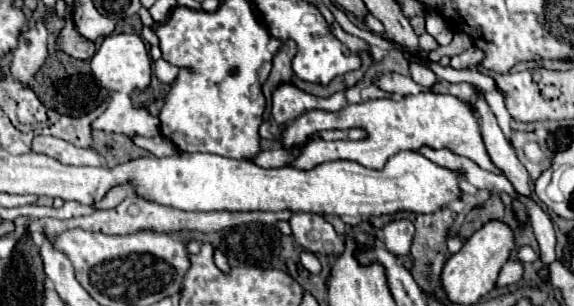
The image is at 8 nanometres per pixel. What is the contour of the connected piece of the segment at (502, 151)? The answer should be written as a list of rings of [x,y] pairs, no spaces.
[[[484,98],[476,100],[476,114],[480,116],[480,124],[482,124],[482,140],[484,146],[492,158],[492,162],[504,172],[504,176],[512,182],[514,192],[526,198],[532,198],[530,192],[530,176],[528,170],[522,166],[522,162],[518,160],[514,148],[510,146],[510,142],[504,138],[494,112],[490,110],[488,102]]]

